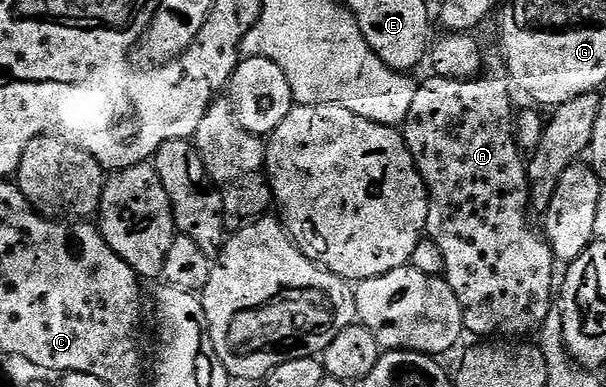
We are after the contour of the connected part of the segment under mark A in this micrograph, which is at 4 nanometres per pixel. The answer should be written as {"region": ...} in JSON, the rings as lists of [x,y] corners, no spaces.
{"region":[[[499,67],[493,73],[485,72],[466,81],[458,79],[446,79],[435,75],[429,76],[429,81],[419,82],[414,103],[410,107],[410,115],[406,115],[402,126],[404,142],[408,144],[410,155],[418,167],[418,171],[424,180],[424,186],[428,188],[428,228],[427,236],[438,243],[442,250],[442,256],[446,259],[443,278],[448,286],[458,295],[458,307],[462,307],[462,319],[464,328],[469,334],[473,333],[476,339],[524,339],[527,333],[535,334],[540,329],[547,313],[554,308],[554,285],[552,289],[552,276],[556,273],[558,262],[547,240],[539,228],[536,229],[528,222],[530,214],[530,202],[528,199],[528,171],[521,146],[514,132],[514,121],[512,117],[512,93],[513,86],[507,68]]]}

